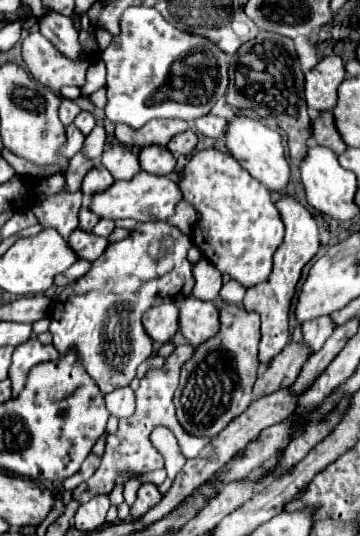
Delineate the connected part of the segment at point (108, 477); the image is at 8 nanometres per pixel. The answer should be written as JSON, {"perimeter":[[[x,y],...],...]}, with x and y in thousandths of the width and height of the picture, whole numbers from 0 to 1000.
{"perimeter":[[[528,642],[489,646],[489,653],[461,668],[461,679],[450,687],[406,694],[406,701],[389,709],[389,724],[372,731],[378,735],[378,769],[361,780],[339,780],[333,795],[328,795],[328,806],[294,817],[278,873],[261,881],[256,892],[244,892],[239,899],[228,899],[222,907],[211,907],[200,914],[206,933],[233,940],[233,937],[244,937],[250,929],[261,929],[272,922],[289,922],[289,918],[306,922],[306,914],[317,910],[311,899],[317,899],[317,892],[322,892],[322,884],[333,877],[378,877],[378,881],[400,884],[400,881],[417,881],[417,877],[456,873],[456,851],[417,825],[417,806],[433,795],[461,795],[467,802],[478,802],[478,810],[489,813],[494,832],[500,832],[500,840],[506,840],[506,847],[517,854],[544,854],[544,847],[556,847],[556,840],[583,825],[578,817],[544,817],[544,813],[511,810],[506,795],[489,784],[489,769],[483,769],[483,754],[478,754],[478,735],[483,735],[483,728],[494,720],[494,698],[506,690],[506,683],[533,664],[539,664],[539,649]]]}

